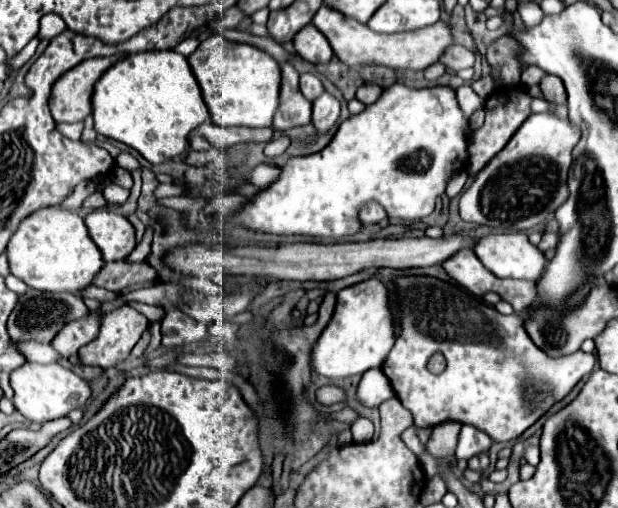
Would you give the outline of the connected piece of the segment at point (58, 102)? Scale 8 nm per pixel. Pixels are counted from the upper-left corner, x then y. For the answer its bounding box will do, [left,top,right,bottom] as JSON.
[49,54,123,122]

